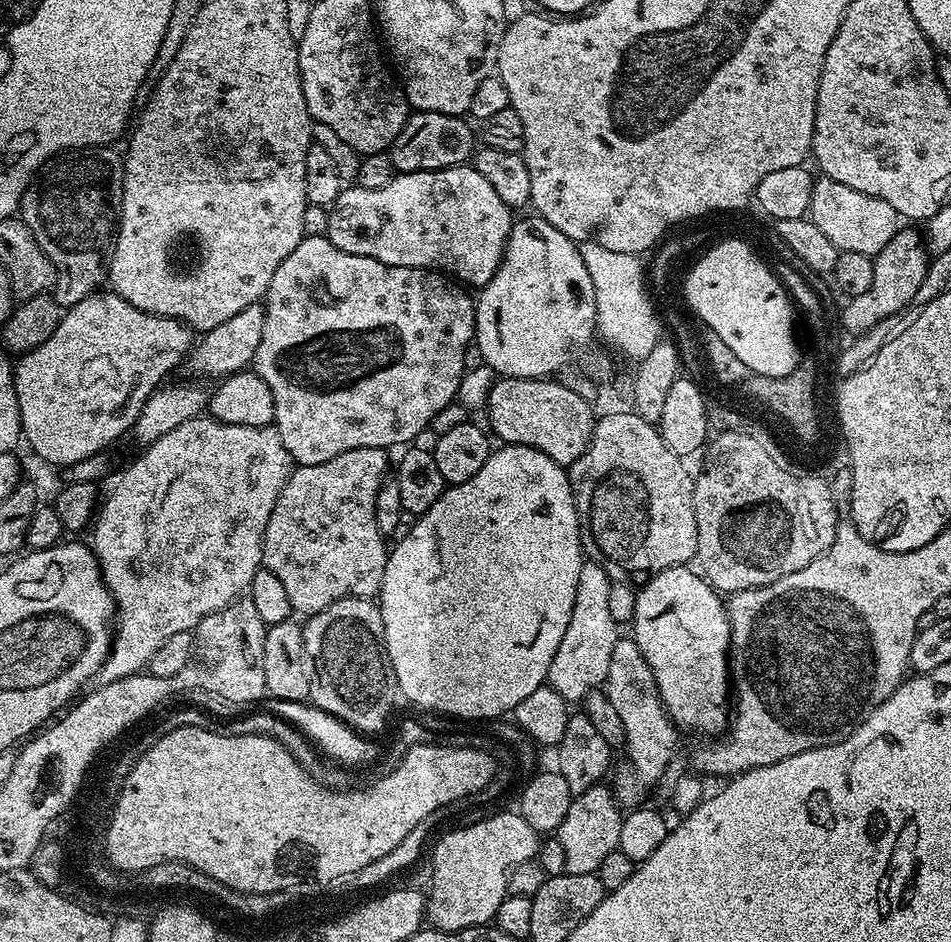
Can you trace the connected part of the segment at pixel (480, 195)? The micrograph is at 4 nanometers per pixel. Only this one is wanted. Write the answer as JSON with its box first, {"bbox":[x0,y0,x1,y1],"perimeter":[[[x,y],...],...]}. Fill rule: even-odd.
{"bbox":[326,166,514,290],"perimeter":[[[475,166],[439,168],[433,172],[401,172],[393,176],[390,182],[386,182],[386,186],[378,186],[376,190],[344,186],[341,187],[338,198],[330,205],[327,211],[328,230],[326,235],[330,242],[334,242],[334,246],[338,246],[338,250],[346,250],[346,254],[358,254],[366,258],[374,258],[378,262],[389,264],[390,266],[439,270],[441,273],[455,278],[461,285],[469,286],[468,284],[473,284],[473,289],[476,290],[483,288],[484,285],[492,281],[498,266],[504,261],[504,247],[514,223],[513,209],[508,208],[506,202],[502,202],[502,198],[498,198],[498,193],[486,183],[486,178],[482,178],[482,174],[478,174]]]}

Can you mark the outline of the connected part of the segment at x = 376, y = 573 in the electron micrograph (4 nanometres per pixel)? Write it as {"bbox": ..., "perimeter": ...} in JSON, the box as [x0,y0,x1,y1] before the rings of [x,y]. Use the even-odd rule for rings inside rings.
{"bbox":[260,448,390,618],"perimeter":[[[382,448],[346,450],[338,458],[330,458],[330,462],[297,467],[284,483],[270,522],[266,522],[260,559],[263,567],[281,580],[293,613],[301,612],[301,617],[307,618],[347,596],[372,598],[379,593],[390,548],[384,545],[385,537],[378,530],[376,499],[390,472],[388,456]]]}

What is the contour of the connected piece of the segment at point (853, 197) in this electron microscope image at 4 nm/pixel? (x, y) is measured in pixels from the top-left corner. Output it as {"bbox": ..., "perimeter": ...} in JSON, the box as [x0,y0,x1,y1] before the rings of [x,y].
{"bbox":[808,175,902,258],"perimeter":[[[825,175],[813,183],[808,216],[841,252],[866,254],[873,258],[880,253],[882,246],[886,246],[886,242],[890,242],[890,238],[894,238],[902,224],[902,218],[890,202],[882,202],[882,198],[862,194],[862,190],[842,186],[842,182],[834,182]]]}

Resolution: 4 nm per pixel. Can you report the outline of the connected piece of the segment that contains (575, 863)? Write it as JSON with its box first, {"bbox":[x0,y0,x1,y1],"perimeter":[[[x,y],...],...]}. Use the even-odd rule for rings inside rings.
{"bbox":[554,783,622,874],"perimeter":[[[603,783],[595,784],[580,796],[573,796],[570,810],[566,810],[566,818],[562,818],[562,826],[557,828],[554,838],[562,842],[566,853],[566,872],[570,874],[590,874],[602,866],[602,862],[611,852],[619,849],[618,834],[622,834],[621,805],[611,787],[604,788]]]}

